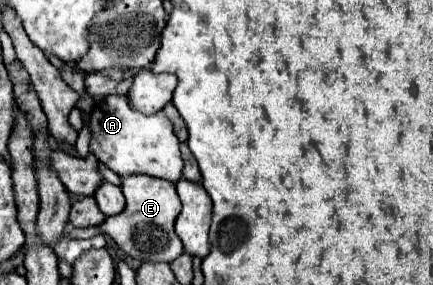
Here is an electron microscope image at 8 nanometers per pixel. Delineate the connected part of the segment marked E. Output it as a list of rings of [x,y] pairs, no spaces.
[[[128,175],[122,179],[122,193],[126,197],[126,209],[114,217],[108,217],[100,227],[72,229],[70,239],[86,239],[96,233],[110,235],[116,245],[130,257],[140,261],[166,261],[172,263],[184,253],[184,245],[174,231],[174,221],[180,213],[180,199],[176,187],[170,181],[154,179],[148,175]]]

